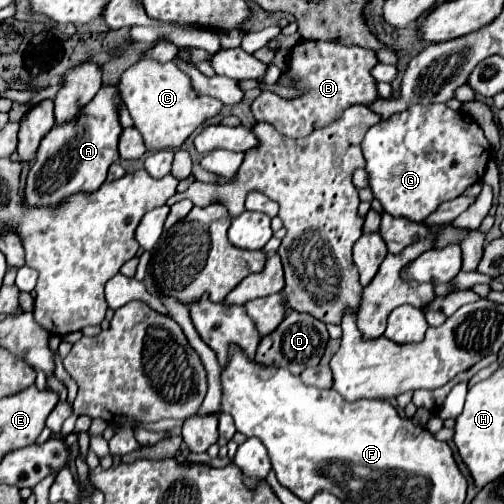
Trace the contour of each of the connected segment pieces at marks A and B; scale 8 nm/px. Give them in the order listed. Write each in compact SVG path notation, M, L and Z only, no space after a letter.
M103 86L97 96L79 112L79 116L63 126L53 126L51 132L41 140L37 160L27 174L25 204L55 208L61 200L71 194L91 194L105 182L107 170L117 162L117 142L121 124L117 116L119 92L115 86Z
M337 38L335 40L299 40L293 48L291 48L291 56L287 62L287 72L277 80L277 84L283 86L291 86L295 90L301 90L303 94L297 98L281 98L279 94L271 92L271 90L263 90L251 104L251 114L255 116L257 122L269 122L275 126L275 130L287 138L305 138L309 136L313 130L323 128L331 122L337 120L337 116L341 116L345 112L347 106L353 104L371 104L371 100L379 98L377 92L377 80L371 76L371 70L379 64L377 54L373 50L365 50L361 46L347 46L341 44Z

